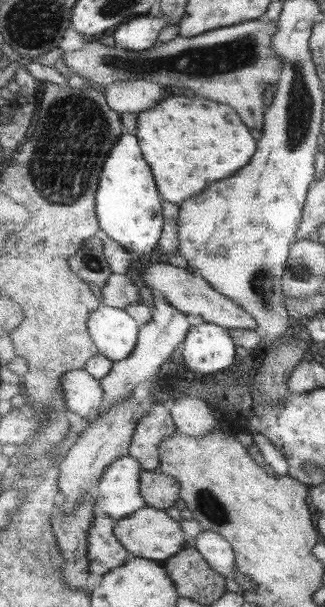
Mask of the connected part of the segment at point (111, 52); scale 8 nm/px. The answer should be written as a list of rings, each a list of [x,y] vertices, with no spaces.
[[[260,18],[195,37],[178,35],[145,51],[104,46],[94,41],[94,44],[84,44],[81,49],[66,51],[62,58],[68,70],[81,76],[91,88],[105,90],[119,80],[149,80],[166,90],[177,90],[176,86],[182,86],[196,96],[230,104],[244,116],[248,128],[260,128],[268,109],[262,100],[270,88],[278,87],[286,65],[273,45],[277,32],[277,23]]]

